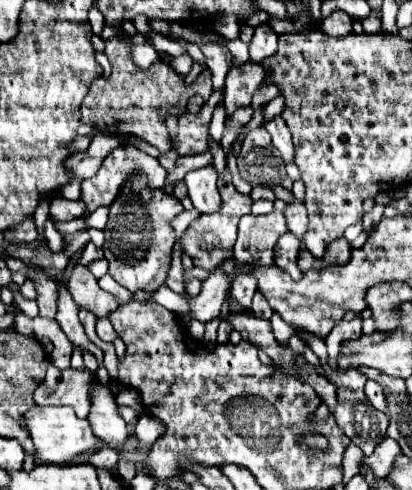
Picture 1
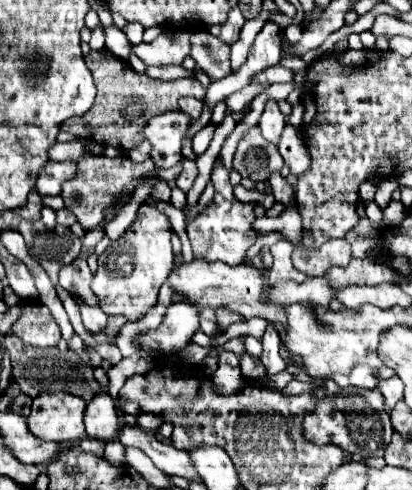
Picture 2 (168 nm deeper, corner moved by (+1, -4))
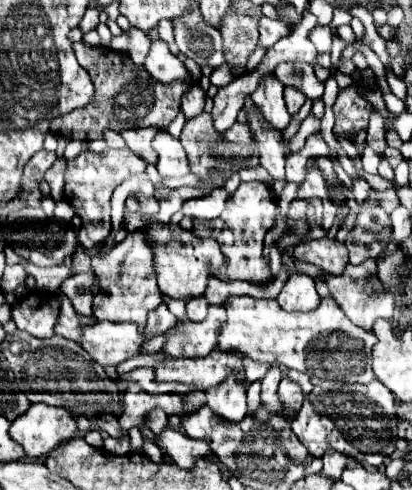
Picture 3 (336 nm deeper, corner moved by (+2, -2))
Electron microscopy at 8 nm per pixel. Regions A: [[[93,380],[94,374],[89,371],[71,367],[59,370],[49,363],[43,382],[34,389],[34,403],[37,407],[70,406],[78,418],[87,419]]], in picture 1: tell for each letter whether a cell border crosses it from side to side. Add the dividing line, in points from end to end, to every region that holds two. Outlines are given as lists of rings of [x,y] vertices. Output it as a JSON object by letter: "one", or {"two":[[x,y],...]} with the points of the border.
{"A":"one"}

